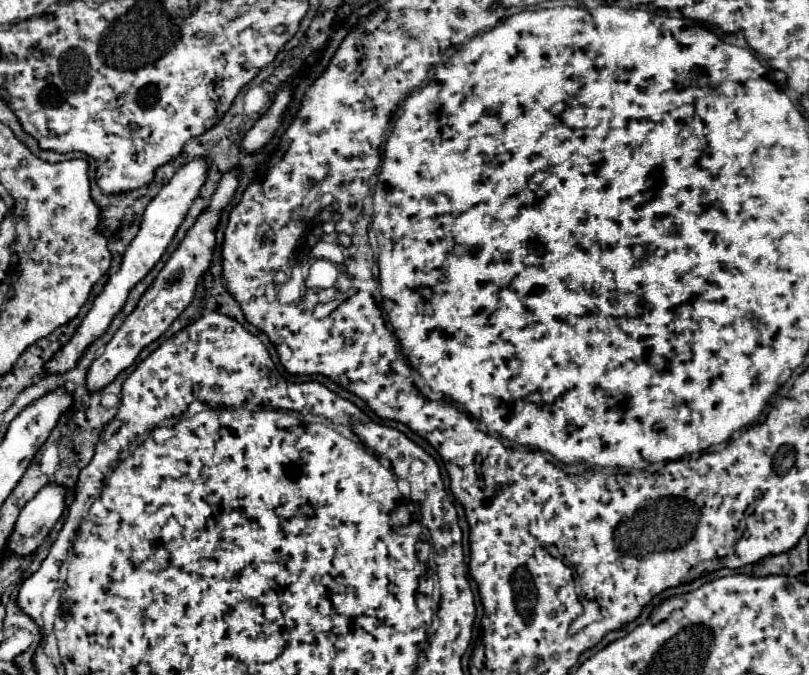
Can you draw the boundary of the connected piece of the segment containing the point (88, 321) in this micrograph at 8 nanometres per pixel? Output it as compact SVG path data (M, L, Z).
M199 156L199 158L191 160L191 162L187 162L181 170L175 172L175 176L149 202L149 206L145 208L143 220L141 220L139 234L135 236L135 240L129 244L127 252L123 254L123 262L121 262L119 272L113 274L113 276L109 276L109 282L105 284L105 290L95 298L95 304L89 310L89 314L85 316L85 322L81 322L81 326L77 328L77 334L45 364L45 370L47 372L59 372L61 374L61 372L71 370L77 364L77 358L81 358L81 354L85 352L85 346L89 346L89 342L93 342L95 338L99 338L109 328L113 316L125 304L125 298L127 298L129 290L141 278L145 278L145 274L159 262L159 258L163 256L163 252L171 244L171 240L173 240L177 228L181 226L181 222L183 222L189 206L199 196L199 190L201 190L201 186L207 180L207 170L209 170L209 158L205 158L205 156Z

